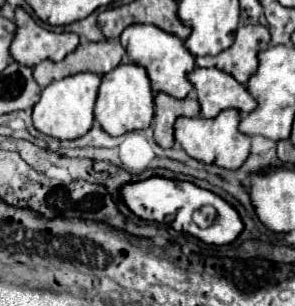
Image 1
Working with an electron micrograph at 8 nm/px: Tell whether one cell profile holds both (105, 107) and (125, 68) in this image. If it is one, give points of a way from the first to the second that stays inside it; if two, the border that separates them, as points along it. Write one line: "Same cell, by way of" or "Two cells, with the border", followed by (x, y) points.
Same cell, by way of (119, 92)

